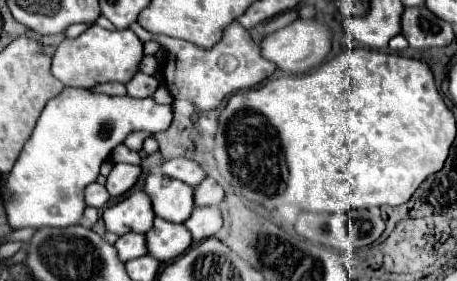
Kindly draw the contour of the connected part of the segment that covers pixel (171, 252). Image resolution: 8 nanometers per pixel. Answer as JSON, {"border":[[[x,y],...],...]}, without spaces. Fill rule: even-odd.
{"border":[[[155,218],[153,228],[145,234],[147,254],[159,262],[171,262],[191,246],[191,234],[183,224],[171,224]]]}

